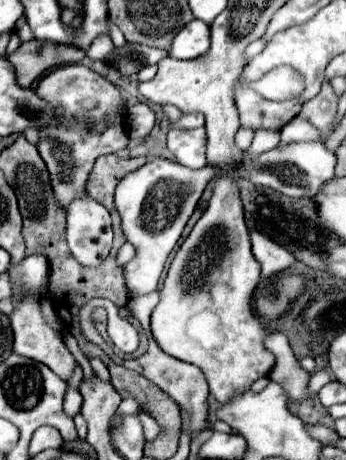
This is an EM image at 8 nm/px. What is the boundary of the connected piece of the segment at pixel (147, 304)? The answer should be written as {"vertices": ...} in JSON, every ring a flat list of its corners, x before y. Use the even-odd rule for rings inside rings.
{"vertices":[[160,289,142,297,134,297,134,303,130,303,136,319,142,323,142,329,146,333,150,333,150,311,156,307,158,301,160,301]]}

